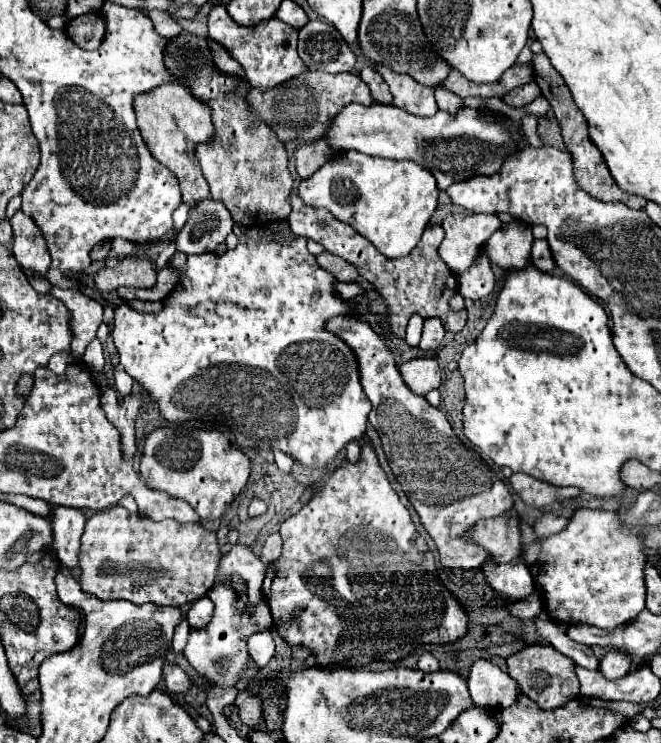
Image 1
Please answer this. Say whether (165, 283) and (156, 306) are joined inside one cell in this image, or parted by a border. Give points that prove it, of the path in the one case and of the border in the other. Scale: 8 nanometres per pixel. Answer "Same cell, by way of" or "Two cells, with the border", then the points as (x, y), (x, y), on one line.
Two cells, with the border (122, 300), (140, 299), (145, 301), (158, 301), (164, 299)

